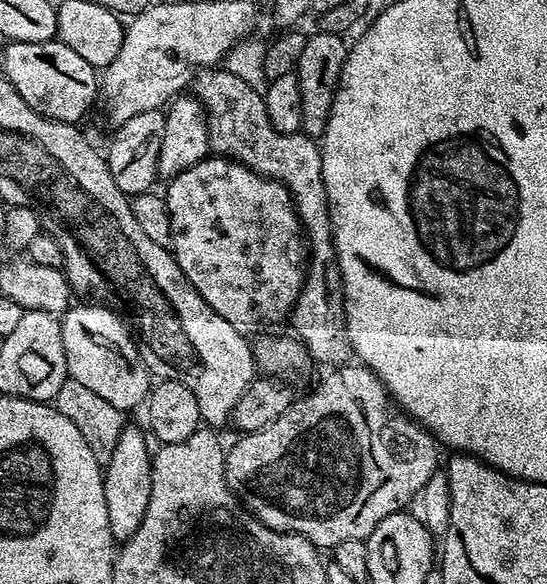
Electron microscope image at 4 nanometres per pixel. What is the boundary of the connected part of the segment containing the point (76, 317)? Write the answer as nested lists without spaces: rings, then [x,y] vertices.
[[[104,304],[89,305],[93,306],[70,305],[61,318],[63,352],[67,356],[69,377],[103,396],[107,404],[130,412],[148,399],[150,372],[143,364],[137,345],[133,343],[133,334],[120,313]]]

